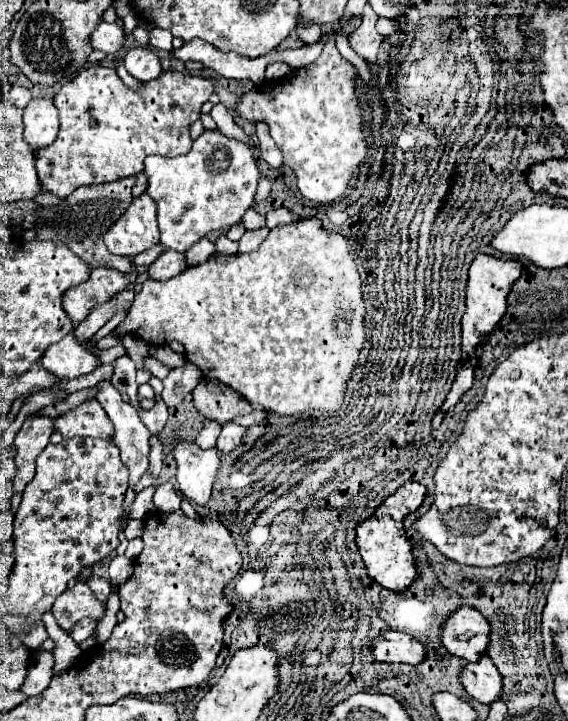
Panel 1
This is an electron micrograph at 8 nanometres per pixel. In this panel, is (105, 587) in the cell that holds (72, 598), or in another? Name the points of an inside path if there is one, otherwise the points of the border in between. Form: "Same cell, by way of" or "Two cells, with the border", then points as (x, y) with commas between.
Two cells, with the border (85, 581), (89, 586), (89, 589), (91, 589), (94, 592), (96, 598), (99, 601), (102, 601), (104, 605), (106, 605)

